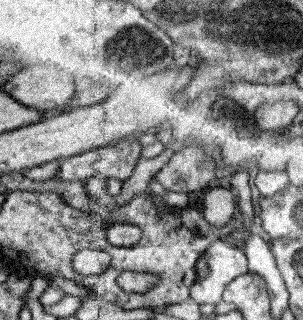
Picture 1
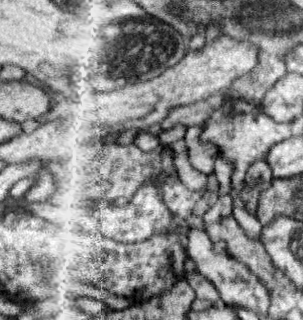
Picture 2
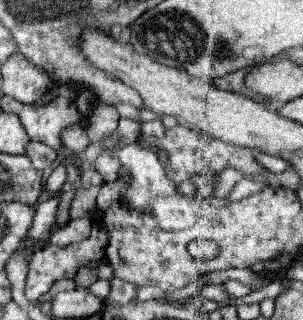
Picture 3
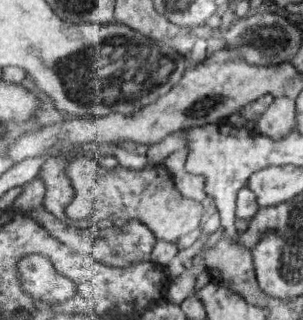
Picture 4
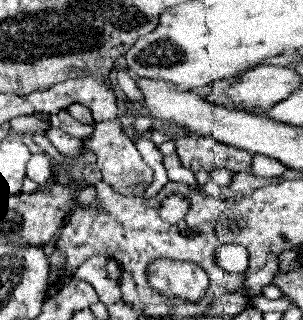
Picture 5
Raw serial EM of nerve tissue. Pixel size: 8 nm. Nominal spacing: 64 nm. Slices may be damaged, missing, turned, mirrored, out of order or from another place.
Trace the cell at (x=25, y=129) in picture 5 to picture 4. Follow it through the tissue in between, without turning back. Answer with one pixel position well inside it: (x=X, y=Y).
(x=278, y=122)

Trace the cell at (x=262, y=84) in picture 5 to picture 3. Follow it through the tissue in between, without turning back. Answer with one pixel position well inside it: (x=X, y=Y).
(x=283, y=81)

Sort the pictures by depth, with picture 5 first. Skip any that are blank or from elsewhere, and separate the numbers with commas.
5, 1, 3, 2, 4

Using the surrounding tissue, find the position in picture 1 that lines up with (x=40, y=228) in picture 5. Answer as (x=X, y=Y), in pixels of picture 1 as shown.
(x=278, y=226)

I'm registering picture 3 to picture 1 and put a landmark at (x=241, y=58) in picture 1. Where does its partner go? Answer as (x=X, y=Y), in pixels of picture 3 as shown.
(x=62, y=37)

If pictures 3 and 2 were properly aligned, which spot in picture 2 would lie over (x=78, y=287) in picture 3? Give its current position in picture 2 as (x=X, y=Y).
(x=218, y=306)

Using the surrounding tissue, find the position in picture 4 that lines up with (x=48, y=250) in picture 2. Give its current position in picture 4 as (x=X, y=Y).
(x=40, y=253)

